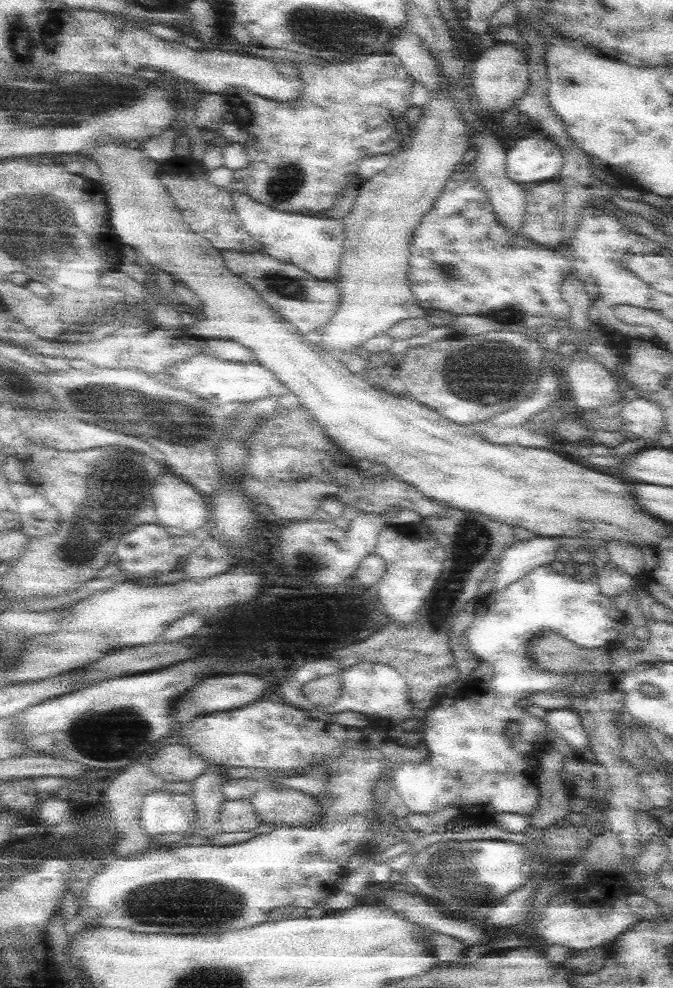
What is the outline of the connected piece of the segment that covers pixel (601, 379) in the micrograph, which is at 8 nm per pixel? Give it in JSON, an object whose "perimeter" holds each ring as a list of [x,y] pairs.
{"perimeter":[[[586,349],[580,351],[577,359],[570,358],[569,365],[567,368],[567,380],[568,380],[568,388],[569,394],[571,396],[572,402],[576,405],[576,408],[580,411],[580,413],[584,416],[588,412],[592,410],[597,410],[597,408],[601,408],[603,406],[612,406],[612,404],[617,404],[621,401],[626,403],[623,400],[622,393],[618,391],[618,383],[616,383],[615,376],[602,366],[597,360],[590,358],[590,355],[587,354]]]}

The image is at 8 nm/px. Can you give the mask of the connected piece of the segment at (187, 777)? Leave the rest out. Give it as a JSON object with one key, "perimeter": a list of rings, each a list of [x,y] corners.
{"perimeter":[[[182,742],[164,746],[148,759],[148,764],[166,782],[193,782],[209,769],[209,764]]]}

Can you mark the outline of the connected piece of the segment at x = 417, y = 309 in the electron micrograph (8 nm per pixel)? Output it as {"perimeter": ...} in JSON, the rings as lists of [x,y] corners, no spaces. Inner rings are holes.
{"perimeter":[[[431,92],[431,99],[420,109],[422,114],[414,124],[412,137],[406,140],[408,145],[403,151],[394,153],[390,164],[382,172],[362,183],[354,208],[347,215],[343,255],[336,268],[336,283],[341,290],[340,304],[322,336],[322,342],[330,346],[331,355],[336,359],[340,359],[341,353],[346,350],[362,348],[368,340],[388,332],[403,320],[424,316],[425,310],[420,306],[408,278],[414,232],[443,194],[445,184],[456,172],[456,166],[463,162],[466,151],[472,148],[473,128],[463,118],[461,108],[453,98],[441,92]]]}

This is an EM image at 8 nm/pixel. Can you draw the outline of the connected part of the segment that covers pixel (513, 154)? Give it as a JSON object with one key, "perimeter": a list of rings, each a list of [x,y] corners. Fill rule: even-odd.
{"perimeter":[[[538,132],[508,150],[508,176],[523,186],[556,179],[564,162],[564,151],[546,134]]]}

